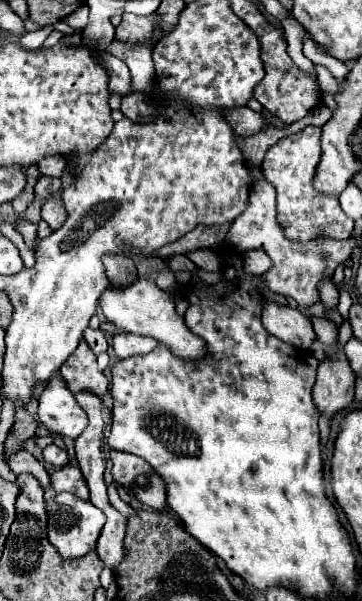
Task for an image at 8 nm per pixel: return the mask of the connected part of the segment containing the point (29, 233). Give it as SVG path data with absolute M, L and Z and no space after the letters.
M18 222L18 224L16 224L16 230L24 236L26 246L28 246L30 250L34 250L36 244L38 244L38 238L36 238L36 226L30 224L30 222Z

